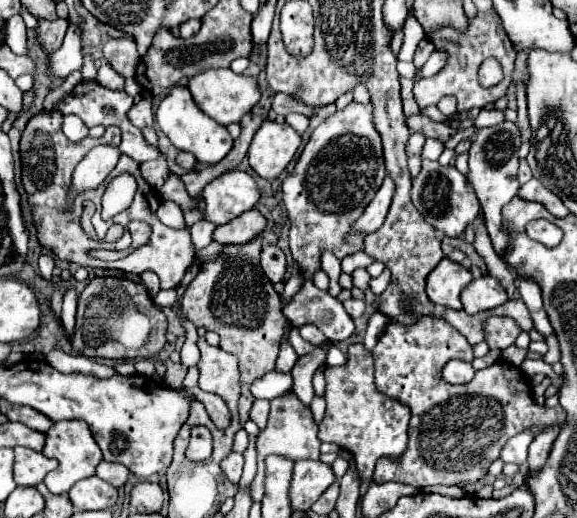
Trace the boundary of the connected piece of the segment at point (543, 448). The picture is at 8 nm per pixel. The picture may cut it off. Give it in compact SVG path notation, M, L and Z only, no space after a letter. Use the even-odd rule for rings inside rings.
M547 426L543 428L531 442L529 446L529 456L527 456L527 464L531 472L537 472L539 468L543 468L545 460L547 460L547 452L551 450L551 444L555 442L555 436L559 434L559 426Z

